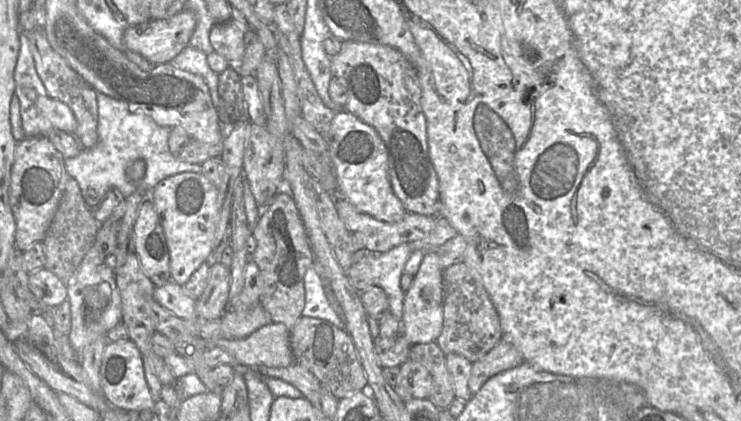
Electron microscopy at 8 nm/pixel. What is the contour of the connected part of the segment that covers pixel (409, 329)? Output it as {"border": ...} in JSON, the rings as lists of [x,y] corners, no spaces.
{"border":[[[436,250],[424,252],[410,288],[405,291],[402,331],[410,345],[436,342],[443,328],[443,270]]]}

